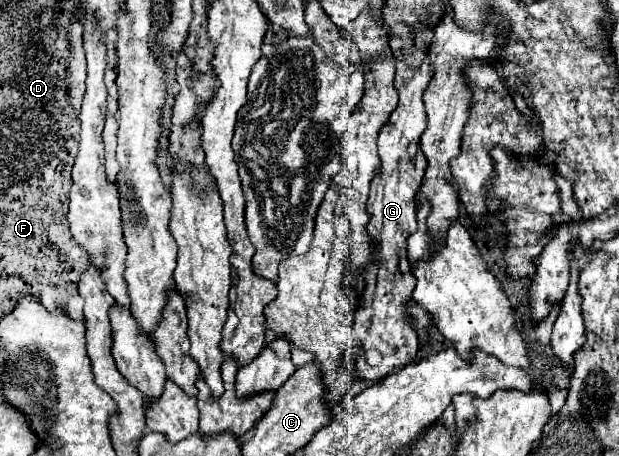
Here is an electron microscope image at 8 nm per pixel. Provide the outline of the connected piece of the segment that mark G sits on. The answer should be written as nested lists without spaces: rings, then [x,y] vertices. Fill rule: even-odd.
[[[396,61],[396,90],[400,93],[400,103],[394,109],[390,123],[378,135],[378,157],[380,165],[376,177],[372,179],[372,191],[366,205],[370,213],[368,235],[378,243],[372,265],[364,271],[366,289],[360,297],[354,321],[354,341],[360,343],[360,351],[356,357],[356,377],[368,381],[378,381],[400,367],[412,363],[418,353],[418,337],[410,319],[406,315],[406,303],[412,299],[414,291],[414,275],[410,273],[410,263],[406,257],[406,239],[416,231],[416,193],[420,189],[426,157],[420,149],[420,135],[426,129],[426,113],[422,103],[422,93],[432,77],[432,67],[428,61],[422,63],[420,69],[408,67],[406,63]],[[368,349],[378,349],[382,353],[382,361],[372,367],[366,363],[364,353]]]

